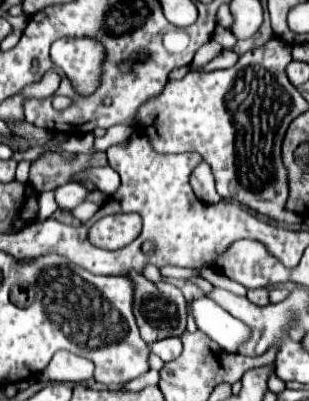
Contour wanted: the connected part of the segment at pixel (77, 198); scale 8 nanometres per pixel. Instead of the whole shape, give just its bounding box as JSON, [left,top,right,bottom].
[56,182,92,208]

